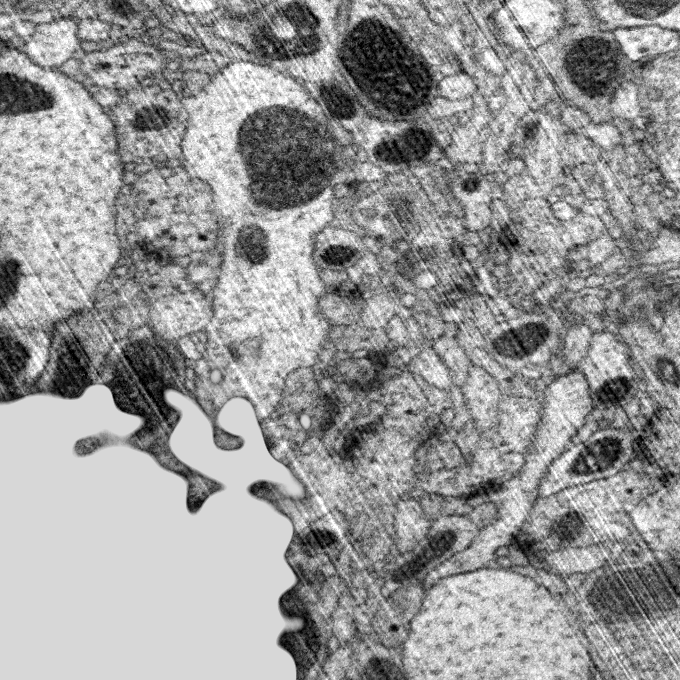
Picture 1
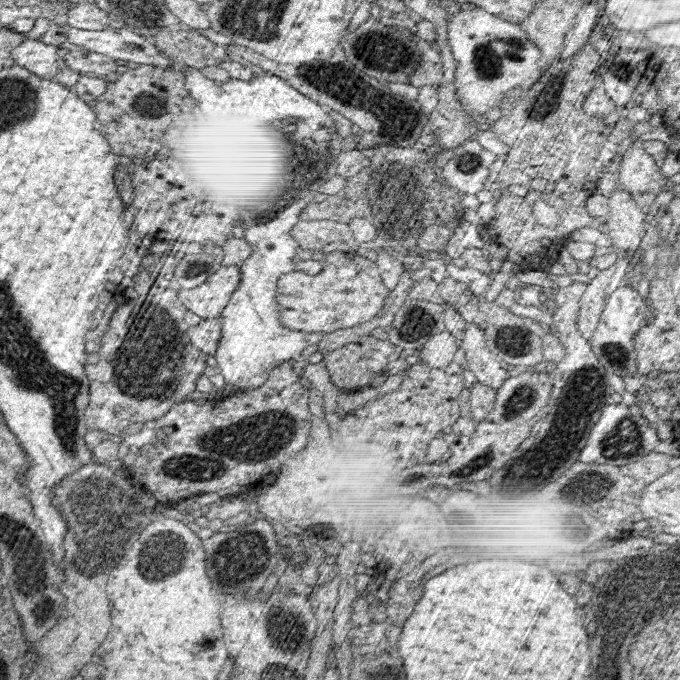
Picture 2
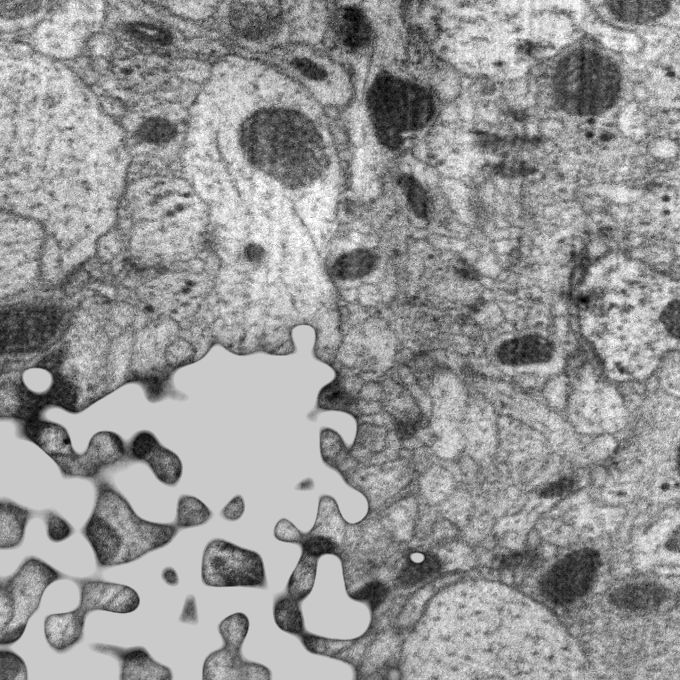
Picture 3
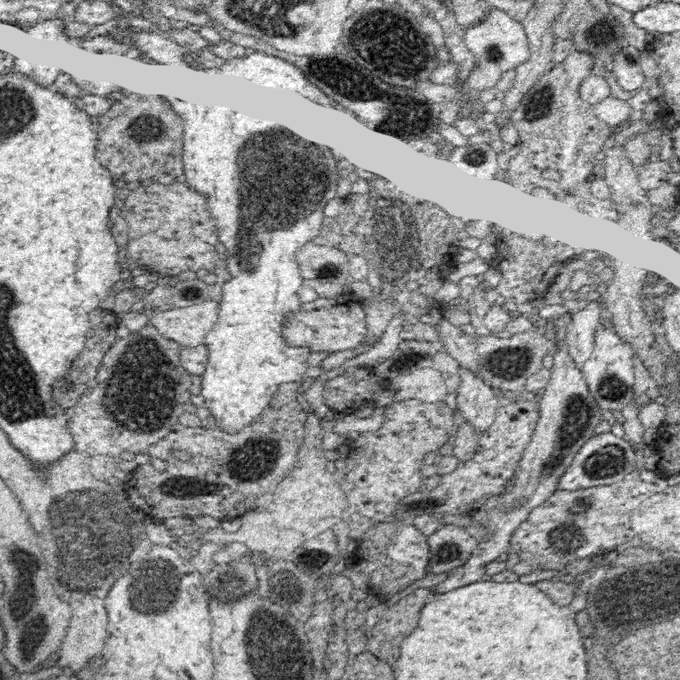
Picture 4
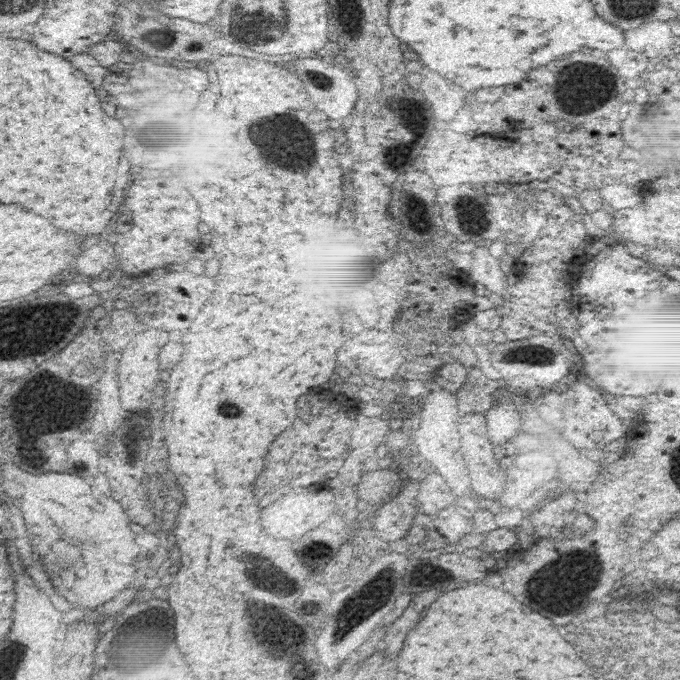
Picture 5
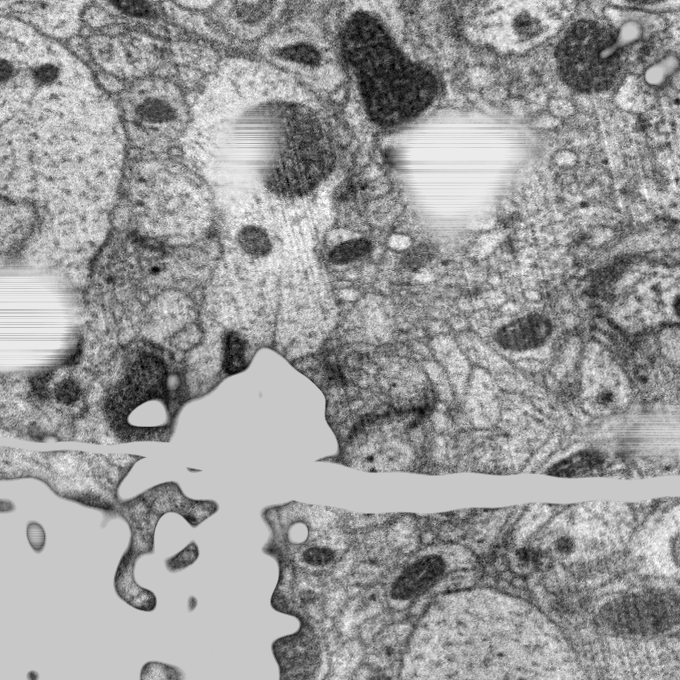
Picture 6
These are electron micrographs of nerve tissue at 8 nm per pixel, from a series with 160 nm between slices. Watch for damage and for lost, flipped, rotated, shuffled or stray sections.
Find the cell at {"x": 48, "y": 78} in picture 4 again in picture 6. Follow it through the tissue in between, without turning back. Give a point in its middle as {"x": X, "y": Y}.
{"x": 61, "y": 18}

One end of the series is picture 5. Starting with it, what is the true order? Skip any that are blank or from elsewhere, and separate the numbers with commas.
5, 3, 6, 1, 4, 2

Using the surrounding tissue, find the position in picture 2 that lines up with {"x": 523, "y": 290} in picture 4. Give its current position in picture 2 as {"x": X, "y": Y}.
{"x": 529, "y": 271}

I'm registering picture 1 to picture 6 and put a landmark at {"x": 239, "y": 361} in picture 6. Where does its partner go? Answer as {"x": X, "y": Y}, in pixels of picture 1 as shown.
{"x": 238, "y": 378}

